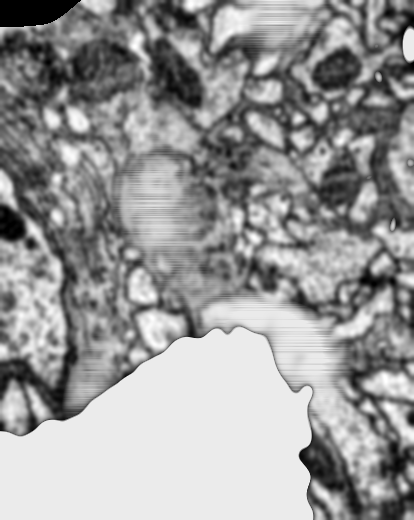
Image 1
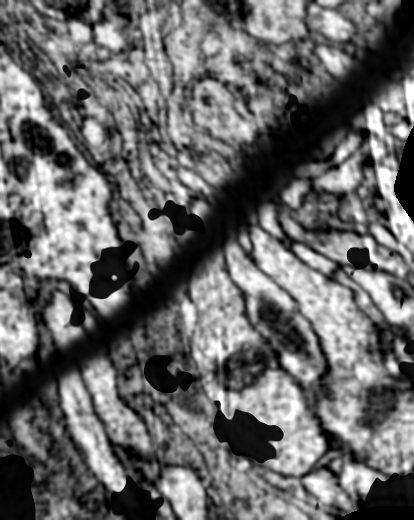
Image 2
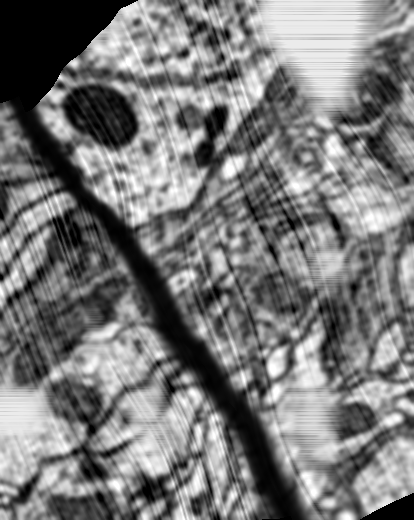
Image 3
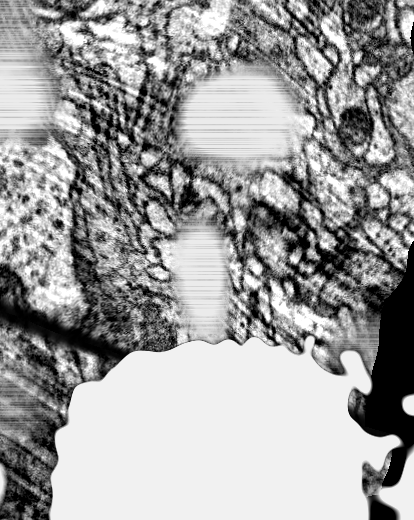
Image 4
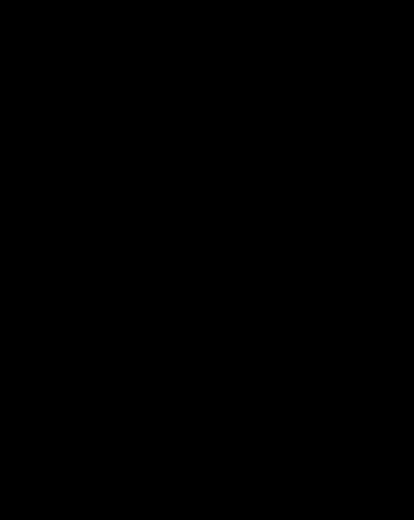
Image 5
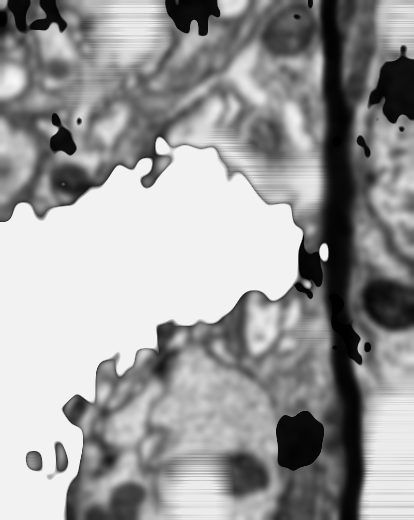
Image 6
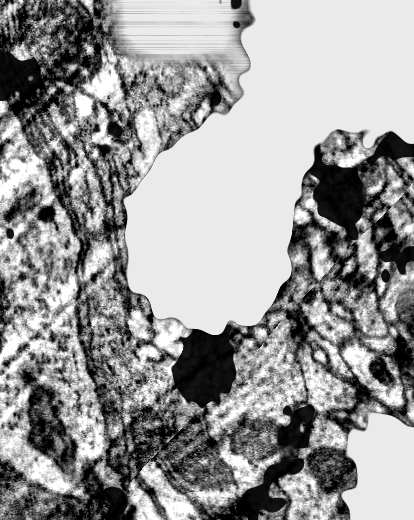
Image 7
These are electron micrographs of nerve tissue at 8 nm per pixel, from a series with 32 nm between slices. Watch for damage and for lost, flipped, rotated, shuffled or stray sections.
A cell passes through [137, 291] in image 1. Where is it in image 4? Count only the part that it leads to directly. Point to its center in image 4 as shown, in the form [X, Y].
[160, 222]

